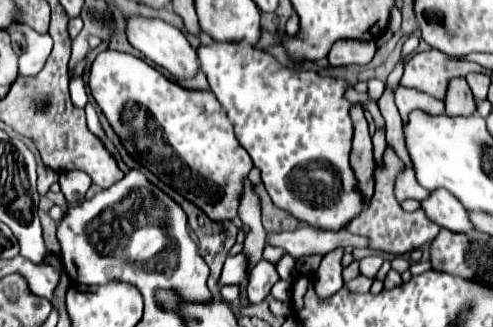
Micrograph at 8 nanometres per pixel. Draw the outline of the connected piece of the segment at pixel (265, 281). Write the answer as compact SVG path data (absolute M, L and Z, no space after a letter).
M259 260L253 270L249 272L249 282L247 282L247 296L249 296L249 302L251 304L257 304L261 302L271 286L279 280L279 274L275 272L275 264L267 262L267 260Z

